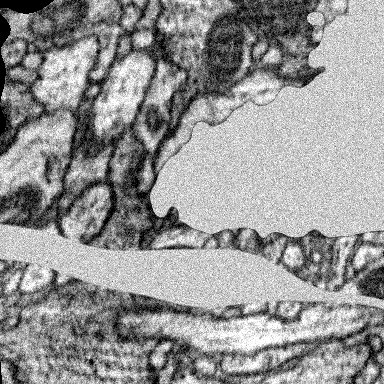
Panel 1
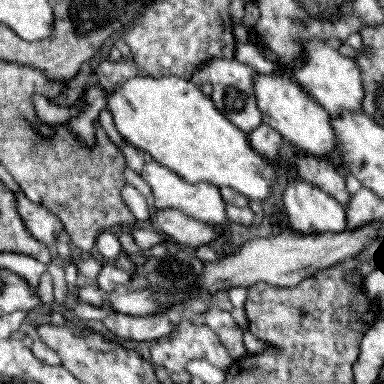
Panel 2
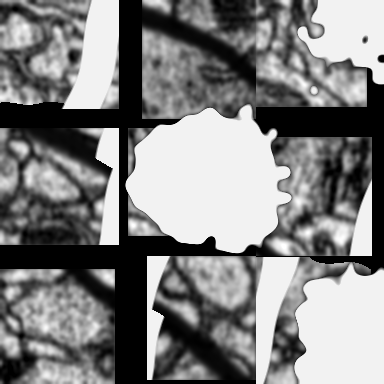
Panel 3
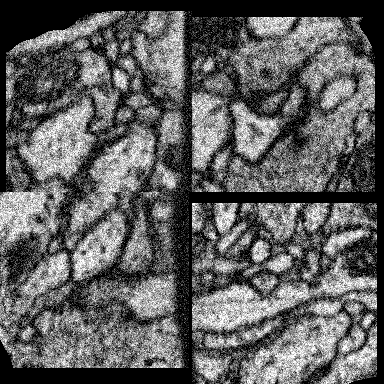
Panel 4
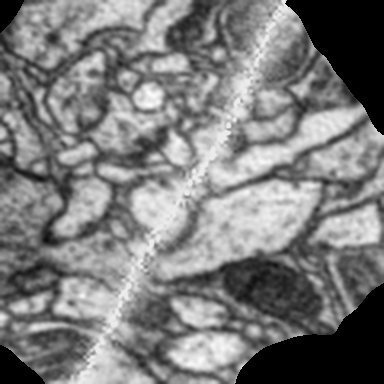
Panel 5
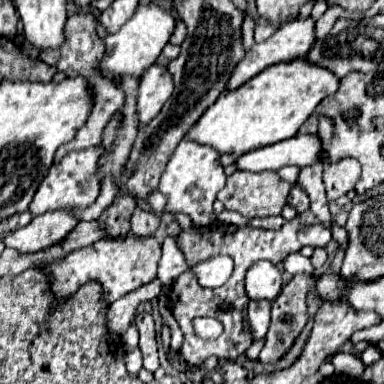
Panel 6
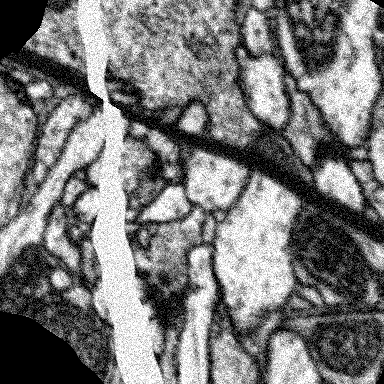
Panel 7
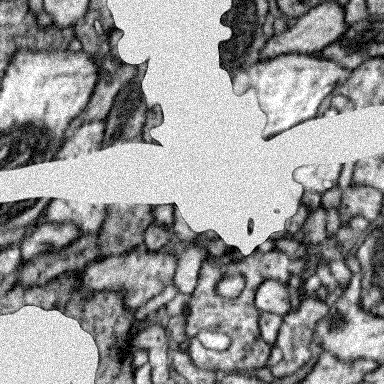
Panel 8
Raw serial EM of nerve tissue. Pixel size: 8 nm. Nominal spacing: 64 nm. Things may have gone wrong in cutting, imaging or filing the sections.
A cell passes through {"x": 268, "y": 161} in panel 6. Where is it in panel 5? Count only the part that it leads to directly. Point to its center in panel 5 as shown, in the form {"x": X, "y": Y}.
{"x": 314, "y": 129}

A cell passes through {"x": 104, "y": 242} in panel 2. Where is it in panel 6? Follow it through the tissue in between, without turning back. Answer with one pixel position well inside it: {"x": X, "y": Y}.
{"x": 264, "y": 280}

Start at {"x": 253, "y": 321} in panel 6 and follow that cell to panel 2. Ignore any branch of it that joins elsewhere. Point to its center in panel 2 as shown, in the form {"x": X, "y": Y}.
{"x": 109, "y": 278}

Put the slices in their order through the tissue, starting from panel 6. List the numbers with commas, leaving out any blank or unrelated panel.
6, 8, 5, 7, 1, 4, 2, 3

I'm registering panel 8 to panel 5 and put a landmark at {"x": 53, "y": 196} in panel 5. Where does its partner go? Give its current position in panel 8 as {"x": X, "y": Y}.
{"x": 133, "y": 297}

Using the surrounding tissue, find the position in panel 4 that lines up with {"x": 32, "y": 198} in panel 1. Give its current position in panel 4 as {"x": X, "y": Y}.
{"x": 41, "y": 234}

